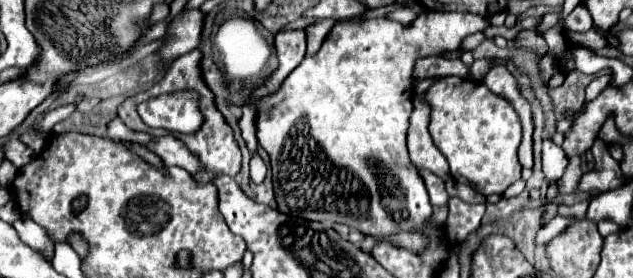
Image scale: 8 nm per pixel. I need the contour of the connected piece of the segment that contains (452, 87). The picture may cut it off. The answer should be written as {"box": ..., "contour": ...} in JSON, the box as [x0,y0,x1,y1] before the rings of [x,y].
{"box":[425,77,521,195],"contour":[[[443,77],[425,95],[431,105],[429,133],[457,181],[469,183],[483,195],[503,195],[511,183],[521,179],[521,165],[517,161],[521,119],[509,101],[489,93],[485,85],[461,77]]]}

